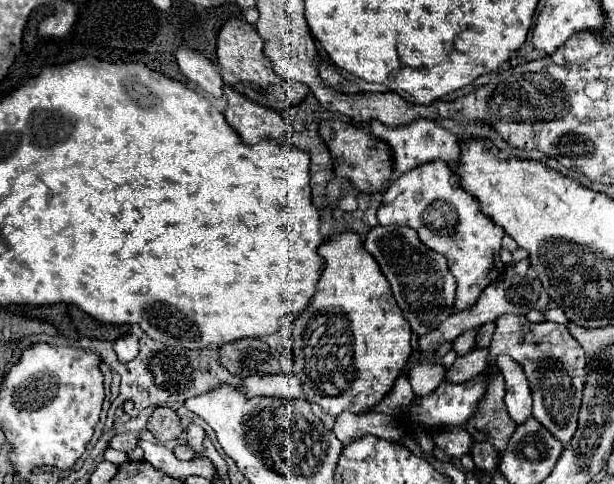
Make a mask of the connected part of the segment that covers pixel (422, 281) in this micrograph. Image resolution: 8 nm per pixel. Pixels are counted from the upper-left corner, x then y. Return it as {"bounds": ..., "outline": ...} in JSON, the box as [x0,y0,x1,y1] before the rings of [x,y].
{"bounds":[364,225,456,337],"outline":[[[376,225],[368,231],[364,247],[370,255],[374,255],[392,287],[398,307],[418,337],[434,331],[446,317],[450,317],[450,303],[454,301],[456,287],[454,277],[446,267],[446,259],[442,259],[442,255],[434,255],[428,247],[422,247],[414,229],[400,225]]]}

